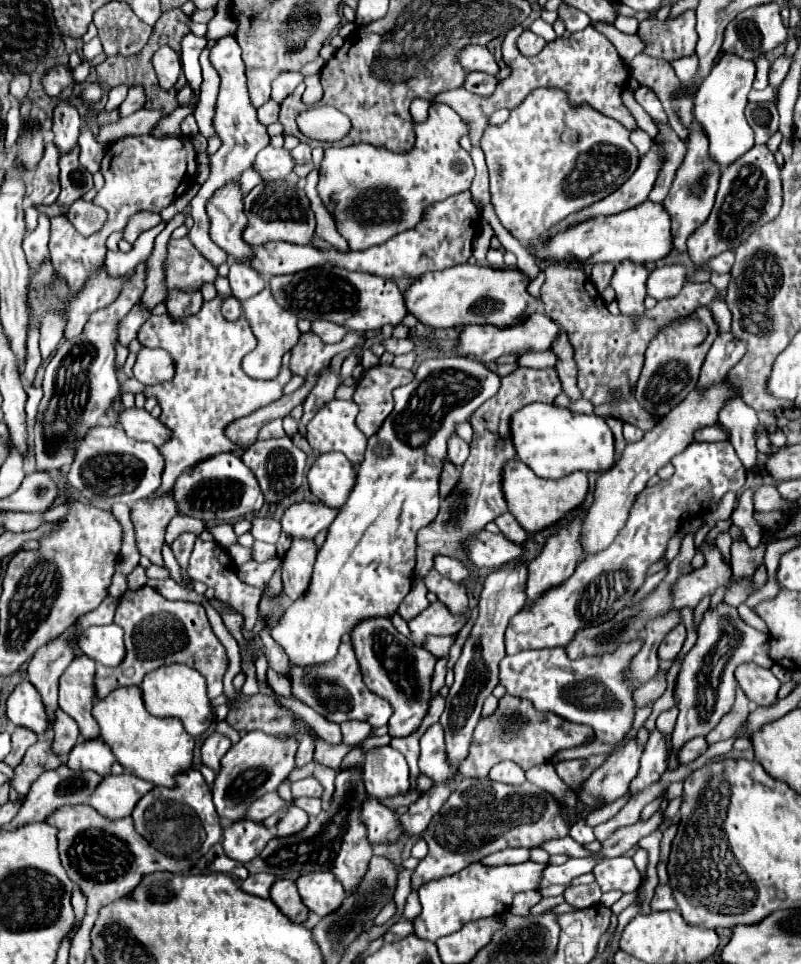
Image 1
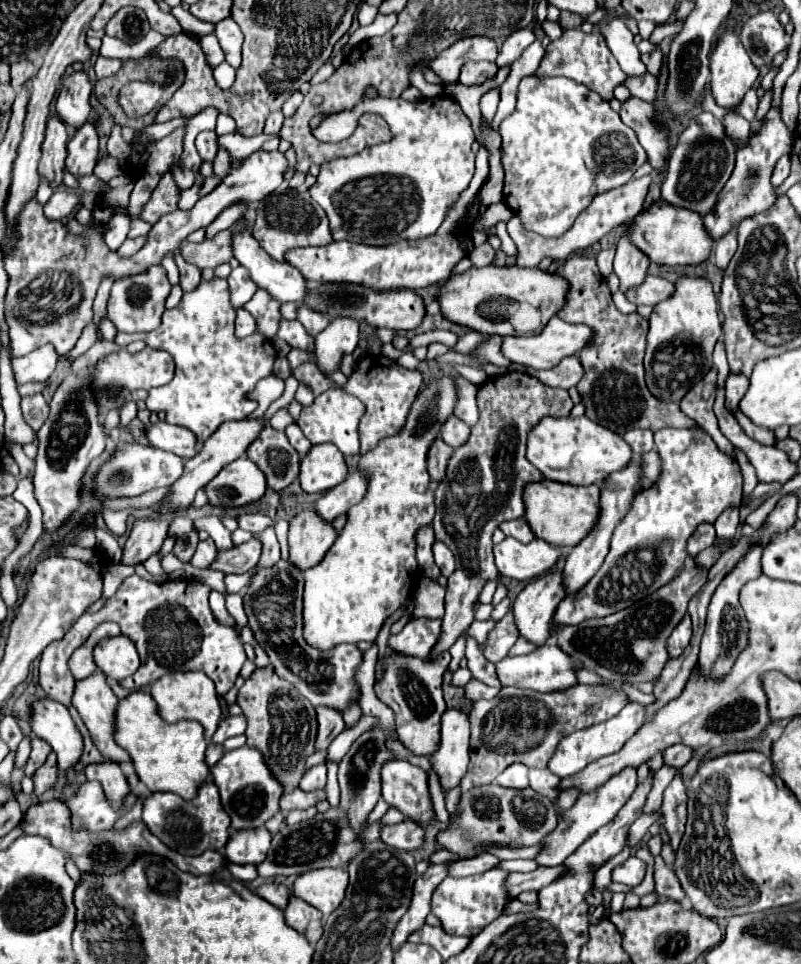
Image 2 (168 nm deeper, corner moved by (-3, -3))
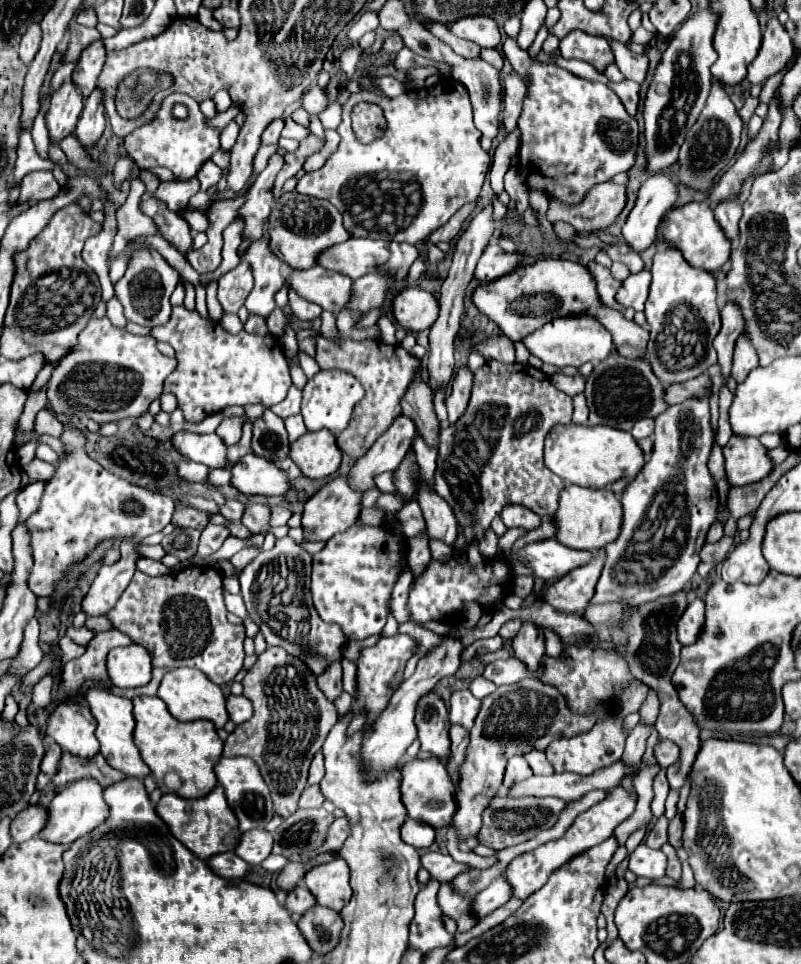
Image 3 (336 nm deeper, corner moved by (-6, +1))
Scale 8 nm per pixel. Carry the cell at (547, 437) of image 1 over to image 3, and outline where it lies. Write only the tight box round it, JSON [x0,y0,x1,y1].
[545,424,643,488]

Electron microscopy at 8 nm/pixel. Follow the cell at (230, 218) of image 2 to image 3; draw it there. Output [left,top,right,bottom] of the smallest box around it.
[187,214,209,232]

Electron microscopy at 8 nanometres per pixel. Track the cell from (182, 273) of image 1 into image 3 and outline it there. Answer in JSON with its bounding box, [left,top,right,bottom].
[235,154,283,242]

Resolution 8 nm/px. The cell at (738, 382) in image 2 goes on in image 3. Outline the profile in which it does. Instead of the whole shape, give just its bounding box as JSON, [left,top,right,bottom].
[731,336,759,384]

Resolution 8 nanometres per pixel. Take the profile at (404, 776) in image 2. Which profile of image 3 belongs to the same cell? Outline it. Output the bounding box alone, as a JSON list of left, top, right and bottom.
[399,758,457,828]

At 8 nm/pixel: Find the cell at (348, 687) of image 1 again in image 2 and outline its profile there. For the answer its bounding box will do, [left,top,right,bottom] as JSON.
[244,560,362,710]

